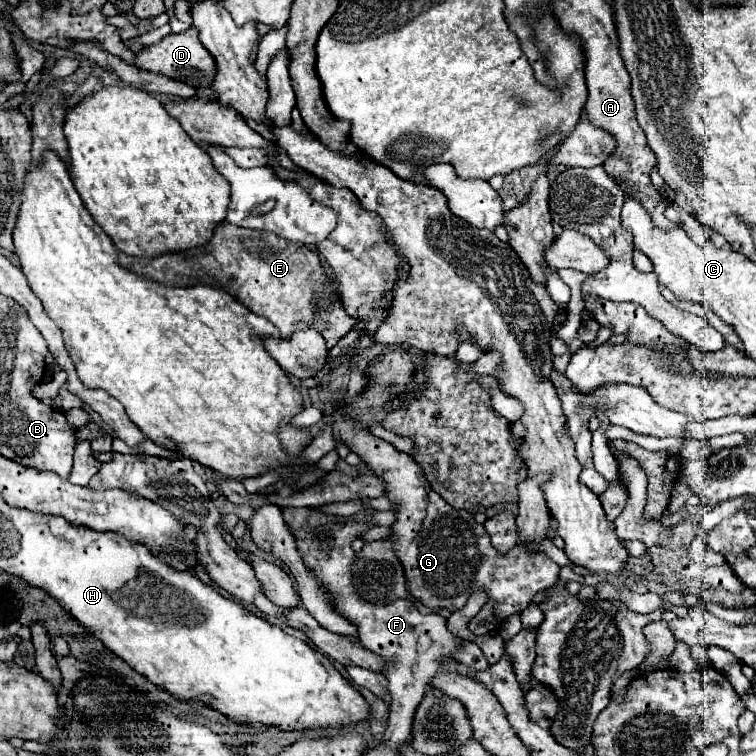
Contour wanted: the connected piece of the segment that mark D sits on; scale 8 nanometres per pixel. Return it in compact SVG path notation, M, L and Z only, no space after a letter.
M189 28L187 32L181 34L169 34L167 38L163 38L159 44L155 46L145 46L139 54L137 54L137 66L155 74L163 74L169 76L173 80L181 80L187 82L193 88L209 88L215 80L217 74L217 62L213 60L213 56L205 50L205 46L199 42L199 34L197 28Z

